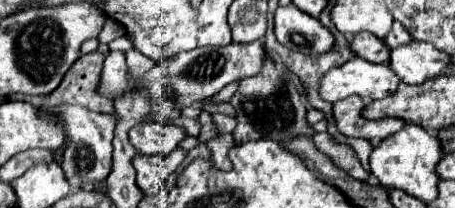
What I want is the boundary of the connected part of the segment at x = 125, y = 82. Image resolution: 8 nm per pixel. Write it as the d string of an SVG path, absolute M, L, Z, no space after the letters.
M109 51L103 73L101 73L101 93L107 99L117 99L121 91L125 91L129 85L139 85L139 81L133 81L127 77L127 65L125 65L125 51Z

